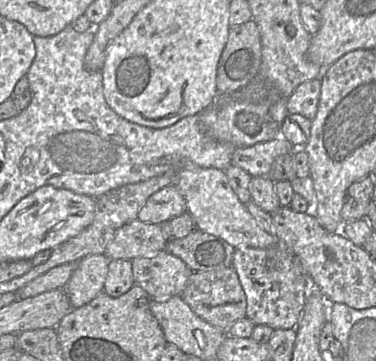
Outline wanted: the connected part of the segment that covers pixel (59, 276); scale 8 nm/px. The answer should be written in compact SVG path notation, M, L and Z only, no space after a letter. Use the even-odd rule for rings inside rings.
M65 263L53 267L18 290L16 292L18 299L33 297L54 289L65 288L76 268L76 264Z

